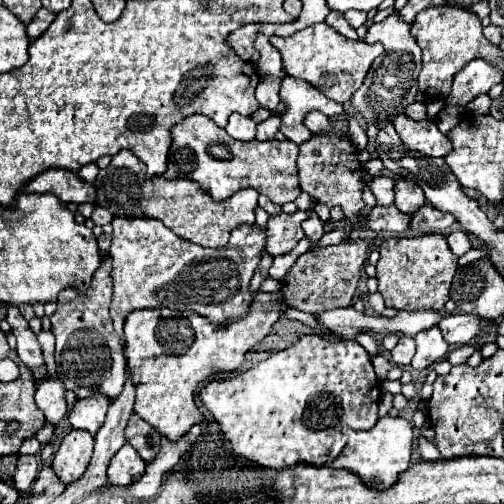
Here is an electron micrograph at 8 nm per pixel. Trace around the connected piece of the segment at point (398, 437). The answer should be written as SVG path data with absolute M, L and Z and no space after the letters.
M382 417L370 431L350 431L348 443L342 453L332 461L334 469L350 469L372 489L388 489L394 485L400 473L410 467L410 449L412 449L412 425L402 417Z

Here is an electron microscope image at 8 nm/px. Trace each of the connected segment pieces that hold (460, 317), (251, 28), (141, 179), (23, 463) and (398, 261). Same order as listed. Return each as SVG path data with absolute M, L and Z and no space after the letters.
M466 313L446 315L440 321L440 329L444 339L450 345L464 345L464 343L470 343L474 335L478 335L478 331L482 329L482 321L480 317L466 315Z
M248 23L248 25L242 25L238 27L228 43L230 47L244 59L244 61L250 61L250 63L256 63L258 61L258 51L254 49L254 39L256 39L256 33L260 29L260 23Z
M122 149L116 153L106 169L100 169L96 181L96 205L108 209L114 217L152 217L160 219L178 237L184 237L202 247L222 247L228 243L230 231L242 223L254 221L254 207L258 205L256 189L240 189L228 201L208 197L192 179L164 179L162 175L148 177L144 163Z
M20 455L18 469L14 473L14 487L18 491L28 491L38 475L38 459L34 455Z
M418 235L418 237L402 237L402 239L386 239L380 247L380 259L376 263L376 279L378 279L378 293L384 297L386 307L394 309L436 309L442 311L444 303L448 301L450 283L456 271L458 257L448 249L444 235Z

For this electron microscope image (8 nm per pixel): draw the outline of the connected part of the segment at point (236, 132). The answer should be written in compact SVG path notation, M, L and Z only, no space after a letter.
M232 113L226 125L226 133L238 141L252 141L256 135L256 123L252 121L252 117Z

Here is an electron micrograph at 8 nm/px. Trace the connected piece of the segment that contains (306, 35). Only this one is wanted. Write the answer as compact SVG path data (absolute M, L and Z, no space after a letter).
M326 23L310 25L302 31L296 31L290 37L272 37L270 43L280 51L284 71L290 77L304 79L310 85L314 85L320 93L324 93L328 99L346 103L354 95L354 91L362 85L372 61L384 53L382 43L366 43L366 41L352 41L338 31L334 31Z

